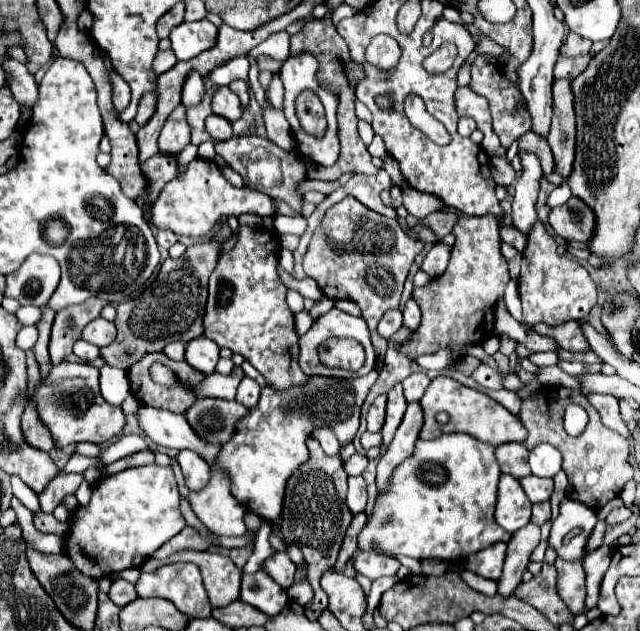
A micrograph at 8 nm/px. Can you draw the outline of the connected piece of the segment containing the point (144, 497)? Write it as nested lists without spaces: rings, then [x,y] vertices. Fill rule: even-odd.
[[[159,464],[127,468],[113,476],[101,476],[93,484],[89,504],[73,512],[65,538],[65,556],[77,572],[99,580],[141,566],[183,528],[185,518],[179,514],[179,490],[173,468]]]

